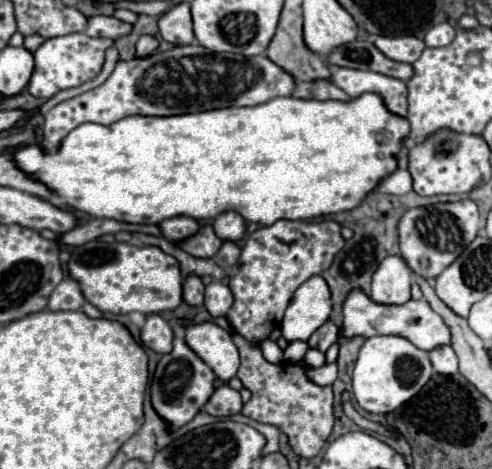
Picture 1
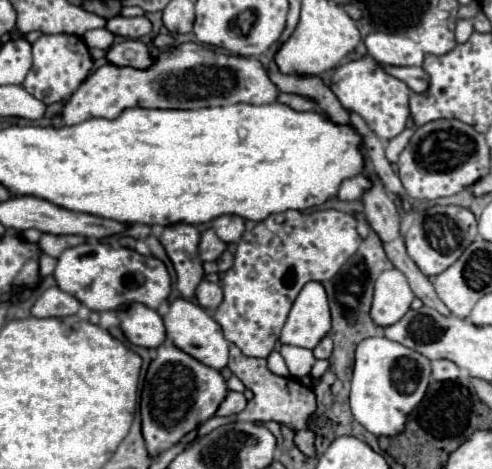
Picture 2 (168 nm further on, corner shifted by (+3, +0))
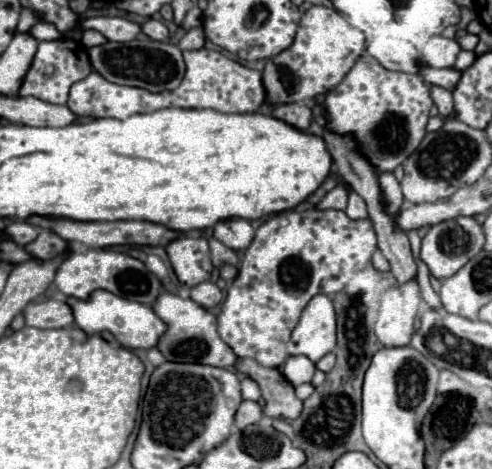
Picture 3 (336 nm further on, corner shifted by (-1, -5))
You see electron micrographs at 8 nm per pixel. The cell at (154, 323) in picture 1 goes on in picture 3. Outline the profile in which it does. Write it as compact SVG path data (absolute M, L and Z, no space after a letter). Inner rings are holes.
M96 290L92 292L92 296L82 302L82 300L74 300L74 298L68 298L66 300L72 310L74 310L74 318L76 318L76 324L78 328L82 328L88 336L92 334L98 334L102 330L108 330L114 334L114 338L124 346L124 348L154 348L158 346L158 338L166 332L166 324L154 314L154 310L150 306L144 306L144 304L138 304L138 302L132 302L132 300L126 300L126 298L120 298L120 296L114 296L106 290Z

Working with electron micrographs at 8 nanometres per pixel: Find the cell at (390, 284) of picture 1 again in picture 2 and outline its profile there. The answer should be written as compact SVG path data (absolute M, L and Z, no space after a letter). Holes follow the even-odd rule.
M398 269L384 271L378 277L376 287L374 287L374 301L372 301L370 317L378 327L390 327L406 315L412 299L414 299L414 293L406 277L402 277Z

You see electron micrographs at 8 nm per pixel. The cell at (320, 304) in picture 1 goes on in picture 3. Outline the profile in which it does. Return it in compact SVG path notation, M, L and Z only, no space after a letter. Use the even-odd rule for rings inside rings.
M316 294L306 308L292 332L288 342L288 354L304 354L312 362L318 362L336 344L336 316L332 300L326 294Z

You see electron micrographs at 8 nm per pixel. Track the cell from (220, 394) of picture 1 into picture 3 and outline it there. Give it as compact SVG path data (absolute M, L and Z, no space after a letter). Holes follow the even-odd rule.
M242 400L238 412L236 412L236 426L238 428L246 428L250 424L256 424L262 418L262 408L258 406L258 402L250 402L250 400Z

